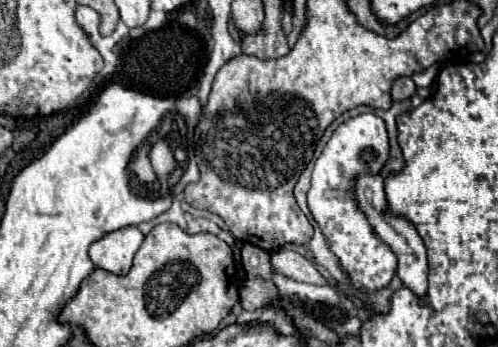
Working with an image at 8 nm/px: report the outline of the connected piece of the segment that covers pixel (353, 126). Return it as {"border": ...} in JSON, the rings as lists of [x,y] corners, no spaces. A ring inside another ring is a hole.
{"border":[[[359,114],[343,122],[327,142],[323,154],[315,162],[311,190],[307,194],[307,204],[317,220],[317,226],[327,236],[331,250],[341,260],[341,266],[349,274],[353,286],[377,290],[385,288],[395,274],[397,258],[387,244],[373,232],[371,224],[357,208],[353,196],[353,176],[359,172],[377,174],[389,156],[389,138],[385,122],[375,114]]]}

